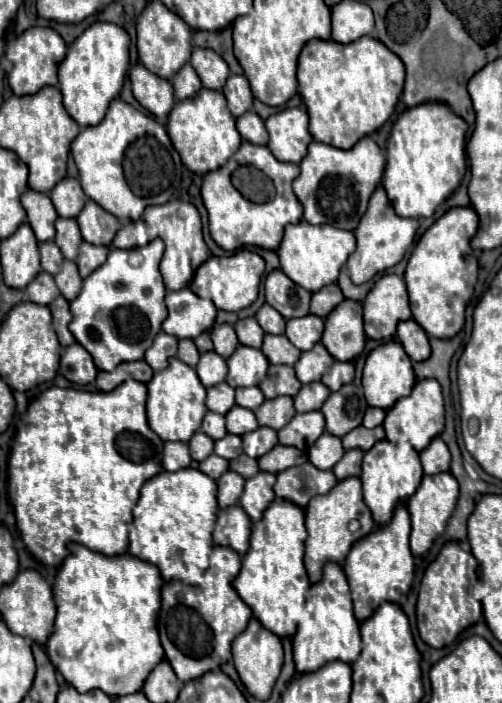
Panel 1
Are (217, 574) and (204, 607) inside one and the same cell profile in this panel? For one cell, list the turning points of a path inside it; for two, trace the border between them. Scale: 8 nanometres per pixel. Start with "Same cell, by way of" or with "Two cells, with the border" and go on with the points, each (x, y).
Same cell, by way of (217, 600)

